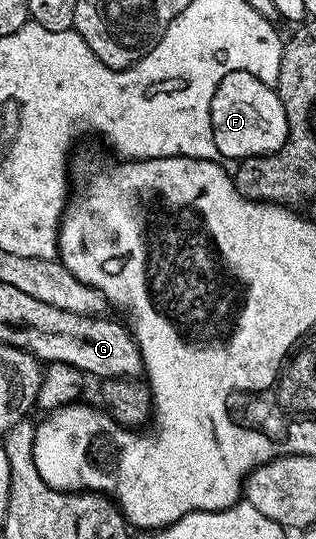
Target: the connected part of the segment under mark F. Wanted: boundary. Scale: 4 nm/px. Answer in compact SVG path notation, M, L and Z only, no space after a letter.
M234 70L229 72L217 84L217 92L213 92L211 105L211 131L213 144L217 144L220 155L225 159L261 158L265 154L275 154L287 143L287 117L285 108L279 99L279 91L274 85L259 79L258 73L250 70Z

